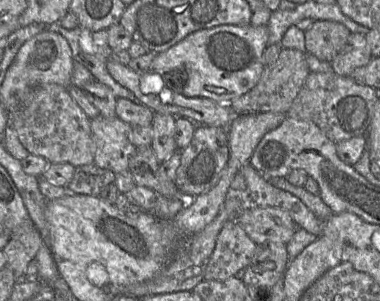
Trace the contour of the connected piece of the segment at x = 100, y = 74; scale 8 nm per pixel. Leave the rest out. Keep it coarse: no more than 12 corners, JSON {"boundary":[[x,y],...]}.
{"boundary":[[81,26],[46,29],[61,34],[73,60],[87,68],[116,98],[141,104],[107,70],[112,49],[106,30]]}

